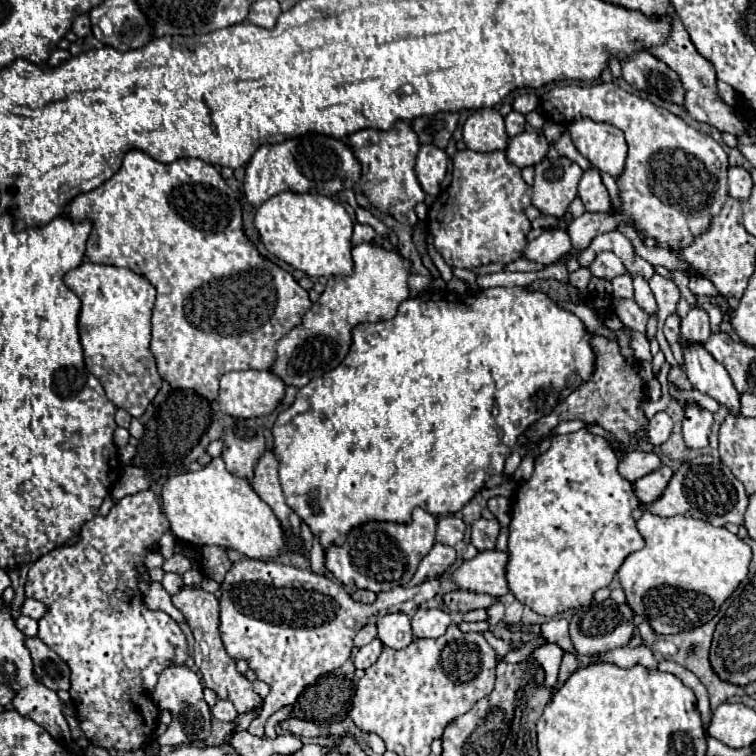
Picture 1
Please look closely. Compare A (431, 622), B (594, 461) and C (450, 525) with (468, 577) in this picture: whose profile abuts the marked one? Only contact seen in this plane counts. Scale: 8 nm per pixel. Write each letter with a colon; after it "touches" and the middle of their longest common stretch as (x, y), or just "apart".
A: apart
B: touches (505, 569)
C: apart

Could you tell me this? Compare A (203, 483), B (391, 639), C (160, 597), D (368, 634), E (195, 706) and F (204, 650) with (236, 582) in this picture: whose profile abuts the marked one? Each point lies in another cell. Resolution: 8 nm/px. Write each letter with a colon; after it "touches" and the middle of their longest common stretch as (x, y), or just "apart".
A: touches (260, 559)
B: touches (391, 612)
C: apart
D: touches (359, 629)
E: apart
F: touches (221, 635)

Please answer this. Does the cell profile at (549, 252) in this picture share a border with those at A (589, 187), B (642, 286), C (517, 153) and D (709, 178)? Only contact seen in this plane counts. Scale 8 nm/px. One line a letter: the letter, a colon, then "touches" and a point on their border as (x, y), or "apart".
A: apart
B: apart
C: apart
D: touches (565, 253)

